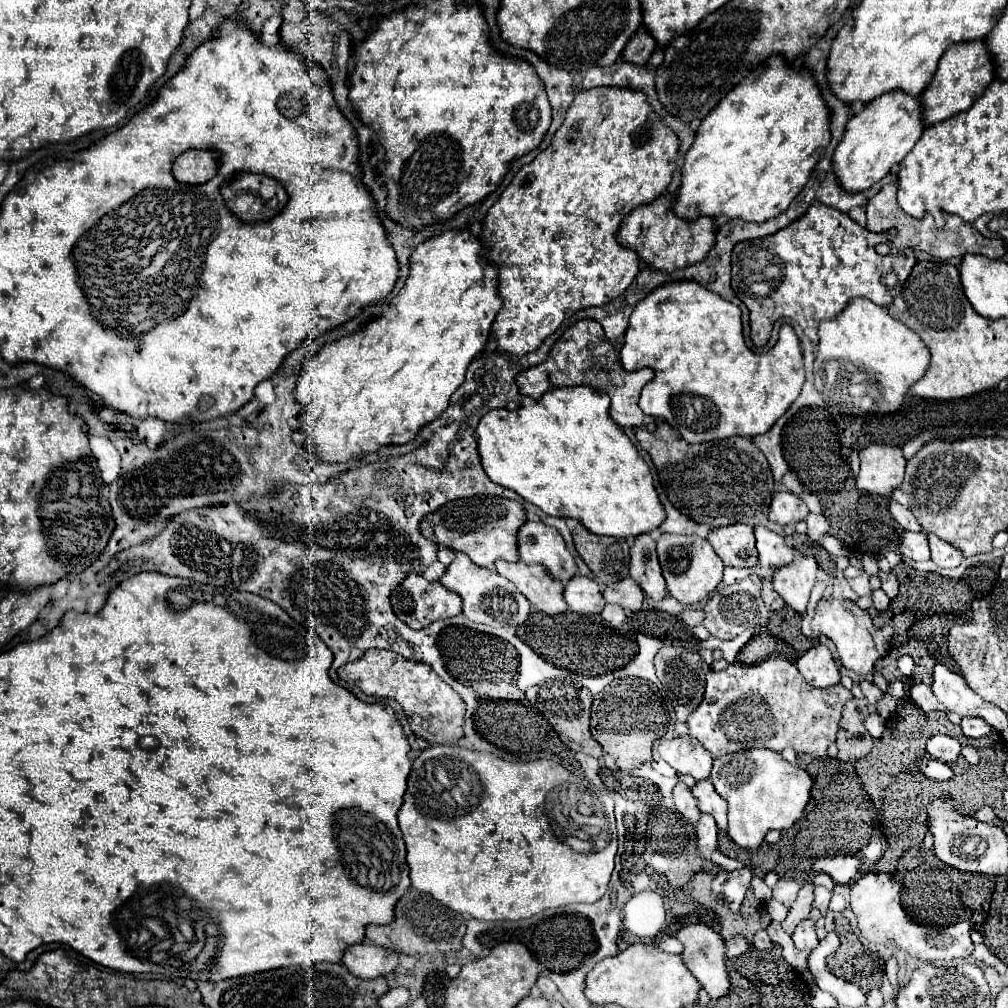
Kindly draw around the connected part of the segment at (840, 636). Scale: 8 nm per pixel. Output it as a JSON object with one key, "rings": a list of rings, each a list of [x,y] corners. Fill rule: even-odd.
{"rings":[[[820,599],[814,611],[814,619],[810,623],[812,631],[826,635],[838,651],[842,667],[858,673],[872,673],[874,663],[884,657],[890,649],[890,631],[880,631],[874,627],[870,615],[862,609],[858,609],[852,601],[840,601],[840,599]]]}

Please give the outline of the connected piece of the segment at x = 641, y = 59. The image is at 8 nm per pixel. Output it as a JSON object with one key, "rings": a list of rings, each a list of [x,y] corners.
{"rings":[[[640,27],[636,31],[636,35],[628,41],[624,53],[622,53],[622,59],[624,61],[630,61],[630,63],[640,63],[640,65],[646,65],[652,51],[656,49],[656,39],[652,37],[652,33],[648,33],[646,27]]]}

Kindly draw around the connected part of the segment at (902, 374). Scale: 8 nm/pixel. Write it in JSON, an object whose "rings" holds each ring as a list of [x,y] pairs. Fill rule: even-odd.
{"rings":[[[858,297],[846,309],[818,327],[818,351],[814,361],[814,387],[824,399],[824,409],[844,415],[892,413],[912,383],[916,383],[930,363],[930,353],[922,339],[904,323],[892,319],[884,307]]]}

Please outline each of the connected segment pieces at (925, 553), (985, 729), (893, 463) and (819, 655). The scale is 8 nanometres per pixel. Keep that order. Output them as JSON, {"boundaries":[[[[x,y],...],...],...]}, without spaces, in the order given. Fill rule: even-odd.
{"boundaries":[[[[906,531],[902,537],[902,555],[910,557],[914,561],[928,561],[930,559],[930,547],[928,547],[928,535],[924,531],[910,533]]],[[[964,717],[960,727],[962,727],[962,733],[966,737],[976,737],[976,739],[986,737],[986,735],[990,735],[994,731],[994,727],[980,717]]],[[[868,445],[860,453],[860,473],[856,476],[856,488],[890,497],[904,479],[904,467],[906,459],[900,447]]],[[[816,645],[810,651],[806,651],[798,663],[796,663],[800,675],[804,675],[804,679],[814,685],[814,687],[832,687],[840,681],[840,673],[838,667],[830,655],[830,649],[826,645]]]]}

